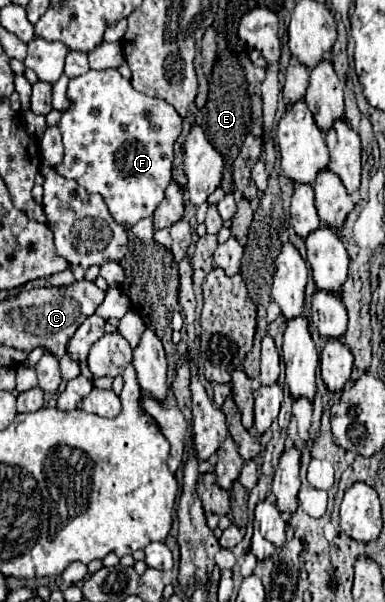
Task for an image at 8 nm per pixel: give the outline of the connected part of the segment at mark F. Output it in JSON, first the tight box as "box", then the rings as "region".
{"box":[57,68,183,226],"region":[[[111,68],[89,70],[87,74],[73,78],[69,82],[67,96],[71,100],[71,108],[63,112],[59,122],[65,144],[65,158],[57,166],[59,174],[63,174],[65,178],[75,178],[87,188],[87,192],[103,194],[111,216],[119,224],[133,226],[137,220],[153,216],[155,208],[163,200],[165,188],[171,184],[173,144],[181,134],[183,118],[165,100],[137,92],[127,78]]]}

